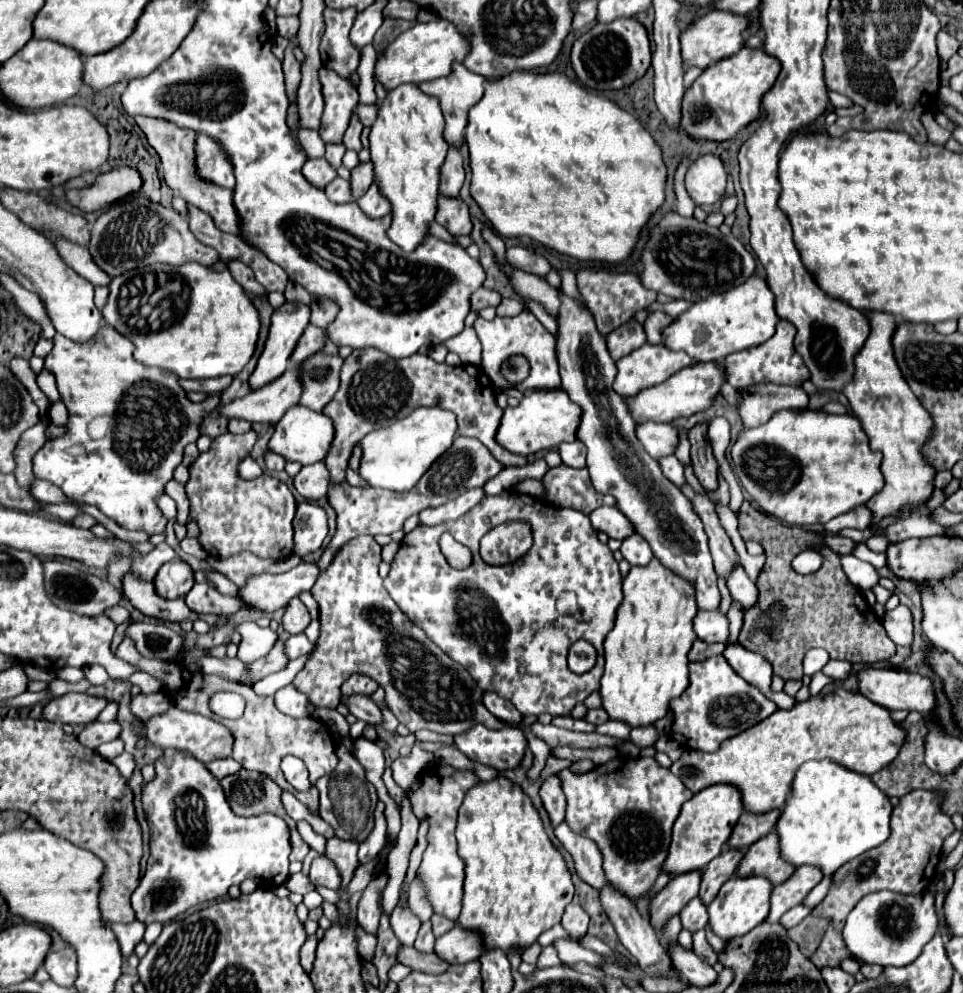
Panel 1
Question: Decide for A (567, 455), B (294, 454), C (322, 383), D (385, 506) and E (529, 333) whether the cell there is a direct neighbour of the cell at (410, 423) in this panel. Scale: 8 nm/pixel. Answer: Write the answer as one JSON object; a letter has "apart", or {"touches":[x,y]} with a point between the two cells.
{"A":"apart","B":"apart","C":"apart","D":{"touches":[419,478]},"E":"apart"}

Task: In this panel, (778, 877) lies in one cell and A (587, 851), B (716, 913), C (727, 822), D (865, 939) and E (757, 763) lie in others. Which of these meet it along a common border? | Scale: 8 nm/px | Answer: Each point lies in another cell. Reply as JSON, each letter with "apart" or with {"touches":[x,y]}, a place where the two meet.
{"A":"apart","B":{"touches":[758,875]},"C":"apart","D":"apart","E":"apart"}

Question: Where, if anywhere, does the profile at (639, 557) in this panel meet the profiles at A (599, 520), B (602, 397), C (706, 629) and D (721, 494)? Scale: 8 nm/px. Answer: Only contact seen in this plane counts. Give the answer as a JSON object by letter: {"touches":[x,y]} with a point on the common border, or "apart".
{"A":{"touches":[627,536]},"B":{"touches":[647,543]},"C":"apart","D":"apart"}

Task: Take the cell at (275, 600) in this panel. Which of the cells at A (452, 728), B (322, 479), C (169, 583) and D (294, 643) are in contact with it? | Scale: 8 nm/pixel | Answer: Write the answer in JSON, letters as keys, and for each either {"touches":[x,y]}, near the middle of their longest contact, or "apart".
{"A":{"touches":[316,581]},"B":"apart","C":"apart","D":"apart"}

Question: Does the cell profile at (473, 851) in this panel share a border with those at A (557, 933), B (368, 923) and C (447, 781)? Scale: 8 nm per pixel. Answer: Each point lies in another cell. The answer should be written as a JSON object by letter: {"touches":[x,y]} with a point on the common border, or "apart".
{"A":{"touches":[546,930]},"B":"apart","C":{"touches":[457,850]}}

